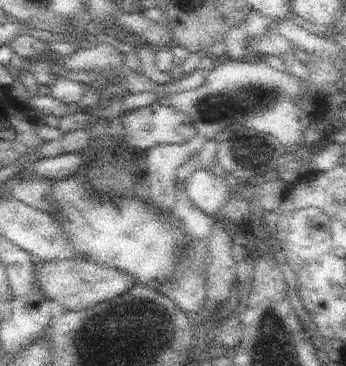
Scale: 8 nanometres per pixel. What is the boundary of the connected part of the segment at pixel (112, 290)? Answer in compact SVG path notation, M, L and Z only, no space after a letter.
M78 258L76 260L60 259L52 262L35 264L36 282L42 288L44 296L51 302L53 308L59 311L83 311L92 306L98 306L124 294L132 288L132 278L124 274L122 270L116 270L111 266L104 266L99 262Z

